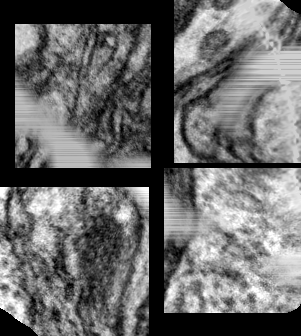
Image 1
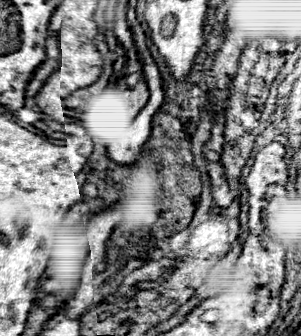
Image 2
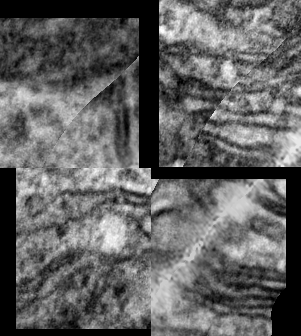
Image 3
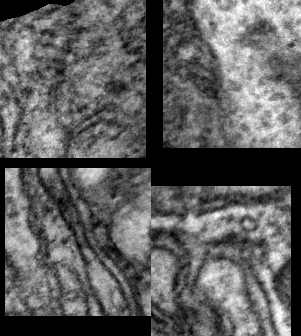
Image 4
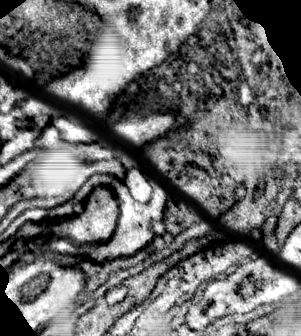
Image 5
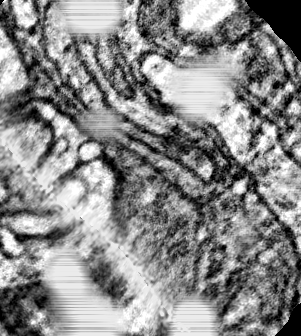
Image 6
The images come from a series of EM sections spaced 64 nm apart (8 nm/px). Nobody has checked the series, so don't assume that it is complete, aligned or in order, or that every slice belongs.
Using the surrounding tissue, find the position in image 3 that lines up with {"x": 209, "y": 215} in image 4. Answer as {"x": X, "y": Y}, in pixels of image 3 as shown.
{"x": 131, "y": 121}

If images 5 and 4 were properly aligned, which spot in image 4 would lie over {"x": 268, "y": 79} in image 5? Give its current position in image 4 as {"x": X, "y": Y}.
{"x": 94, "y": 6}

